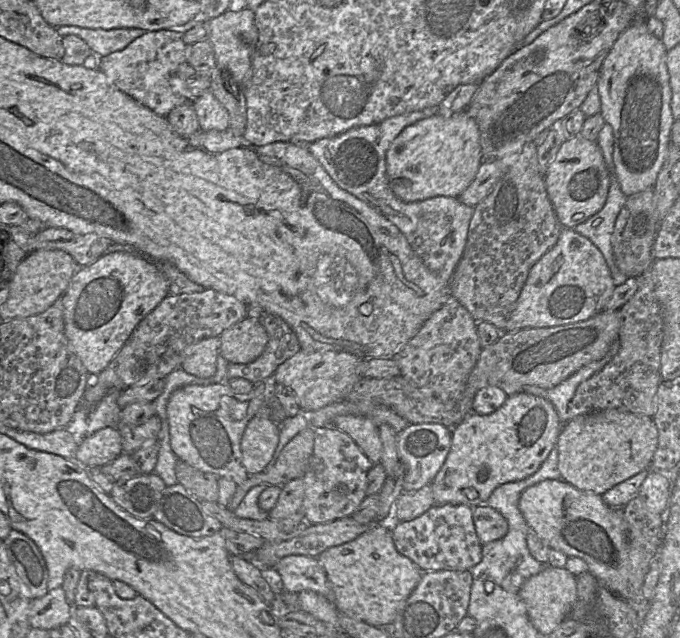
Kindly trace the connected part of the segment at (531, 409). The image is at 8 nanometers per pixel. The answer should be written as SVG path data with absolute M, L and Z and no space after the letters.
M526 392L508 396L503 405L491 414L480 415L473 412L452 429L449 453L430 483L435 505L466 505L472 509L486 505L491 493L499 485L523 480L536 472L553 447L557 447L562 426L548 400Z

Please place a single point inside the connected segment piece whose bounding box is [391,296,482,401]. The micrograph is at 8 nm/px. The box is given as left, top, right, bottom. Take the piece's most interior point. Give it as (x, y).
(438, 360)

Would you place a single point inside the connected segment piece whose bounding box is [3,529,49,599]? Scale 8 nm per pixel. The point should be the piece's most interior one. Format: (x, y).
(30, 565)

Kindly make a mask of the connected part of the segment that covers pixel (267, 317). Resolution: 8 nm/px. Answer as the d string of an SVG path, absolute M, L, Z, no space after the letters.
M263 312L260 321L268 335L263 353L248 364L229 363L227 383L234 378L244 378L253 384L260 383L273 376L279 365L301 350L296 334L281 317Z

